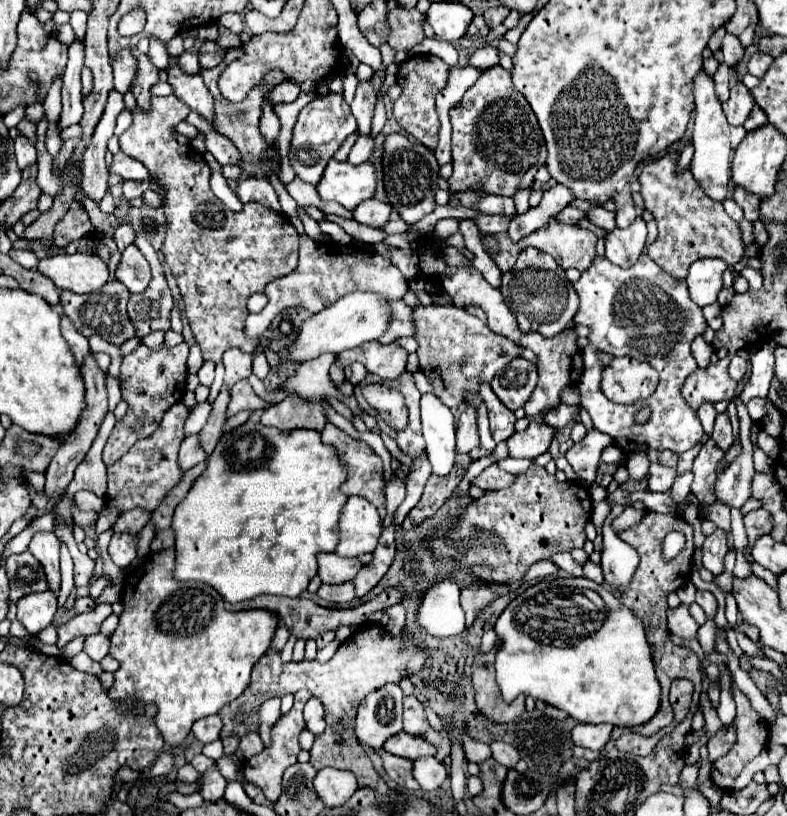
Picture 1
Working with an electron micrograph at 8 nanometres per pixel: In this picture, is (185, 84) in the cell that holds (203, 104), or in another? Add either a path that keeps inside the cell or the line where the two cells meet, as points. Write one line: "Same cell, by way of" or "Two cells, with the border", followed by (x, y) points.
Same cell, by way of (190, 97)

